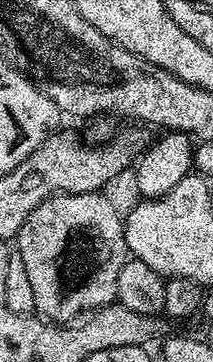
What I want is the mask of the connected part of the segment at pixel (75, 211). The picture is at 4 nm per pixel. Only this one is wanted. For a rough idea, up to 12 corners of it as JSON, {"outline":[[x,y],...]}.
{"outline":[[97,191],[52,195],[16,237],[34,311],[115,302],[128,258]]}

